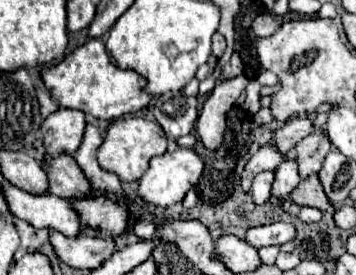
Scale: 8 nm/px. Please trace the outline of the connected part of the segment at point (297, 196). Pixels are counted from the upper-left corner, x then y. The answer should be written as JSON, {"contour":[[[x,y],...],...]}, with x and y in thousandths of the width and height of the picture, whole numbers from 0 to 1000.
{"contour":[[[871,636],[865,651],[843,658],[843,673],[820,695],[815,724],[837,745],[865,745],[888,753],[899,767],[938,767],[933,738],[916,724],[916,702],[904,695],[904,665],[888,636]]]}

